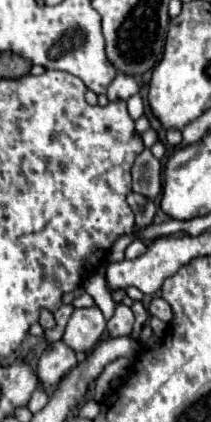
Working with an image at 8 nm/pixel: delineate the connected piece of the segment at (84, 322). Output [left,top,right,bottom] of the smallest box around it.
[62,306,106,352]

